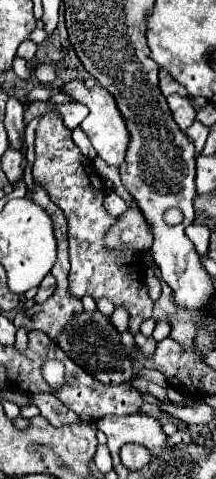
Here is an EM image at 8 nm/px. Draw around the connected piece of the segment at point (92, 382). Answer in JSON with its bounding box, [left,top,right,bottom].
[56,357,144,421]

